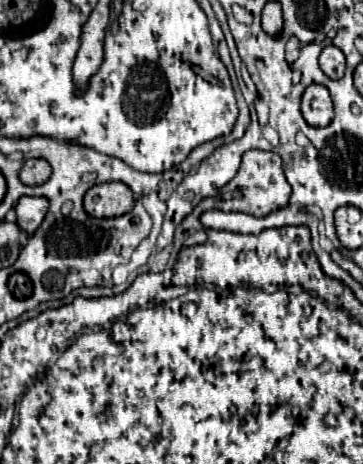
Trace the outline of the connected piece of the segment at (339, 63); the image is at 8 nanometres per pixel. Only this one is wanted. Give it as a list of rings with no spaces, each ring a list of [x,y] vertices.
[[[326,46],[320,54],[320,68],[332,80],[342,78],[346,70],[346,60],[344,60],[342,50],[338,50],[336,46]]]

